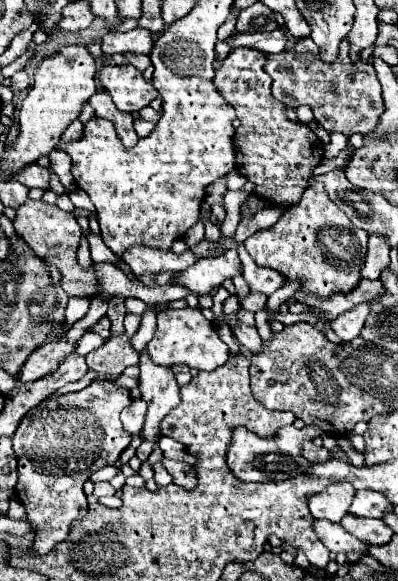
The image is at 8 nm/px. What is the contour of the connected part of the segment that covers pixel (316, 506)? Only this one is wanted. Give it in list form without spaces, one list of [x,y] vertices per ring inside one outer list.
[[[349,482],[343,484],[331,484],[319,494],[309,496],[307,506],[313,518],[325,518],[329,522],[341,522],[341,518],[347,514],[349,504],[353,502],[355,490]]]

